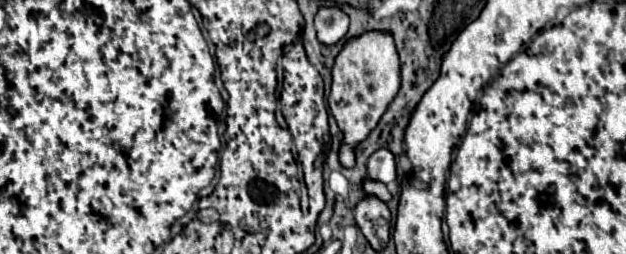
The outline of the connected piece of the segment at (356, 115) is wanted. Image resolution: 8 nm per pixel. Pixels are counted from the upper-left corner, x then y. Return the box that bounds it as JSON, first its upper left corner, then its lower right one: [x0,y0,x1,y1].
[328,31,400,169]

